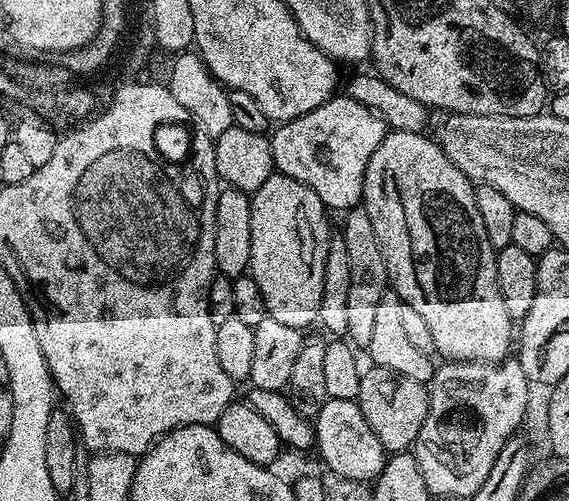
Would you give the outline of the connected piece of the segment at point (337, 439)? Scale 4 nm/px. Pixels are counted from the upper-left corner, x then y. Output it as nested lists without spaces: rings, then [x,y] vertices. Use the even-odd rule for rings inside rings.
[[[329,399],[321,407],[318,416],[313,418],[314,439],[316,442],[316,453],[322,456],[325,468],[336,475],[344,475],[344,479],[356,479],[357,481],[373,482],[382,473],[388,456],[386,448],[380,443],[376,431],[368,427],[368,419],[360,411],[357,401],[348,399]]]

